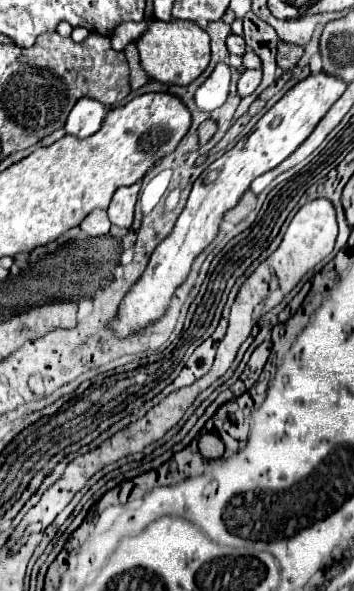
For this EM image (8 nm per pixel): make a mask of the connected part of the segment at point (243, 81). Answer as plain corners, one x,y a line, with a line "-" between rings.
243,70
239,82
237,82
237,92
239,96
249,96
255,92
255,88
261,84
261,70

